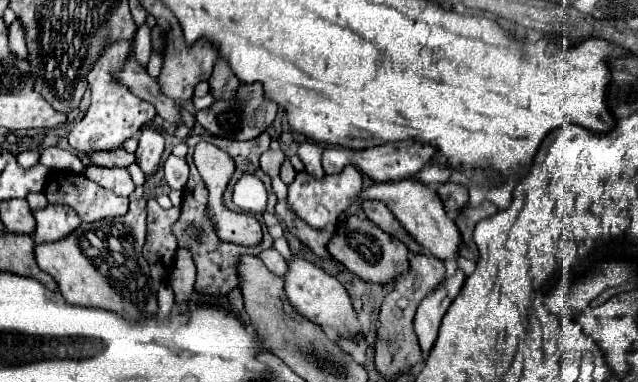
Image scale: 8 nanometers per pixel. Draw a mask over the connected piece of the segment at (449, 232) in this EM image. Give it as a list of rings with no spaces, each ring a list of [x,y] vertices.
[[[415,178],[375,184],[375,186],[369,186],[369,188],[361,190],[357,200],[365,200],[365,198],[377,198],[377,200],[385,202],[389,206],[389,210],[397,216],[397,220],[405,226],[405,230],[423,248],[427,248],[427,252],[433,254],[435,258],[439,258],[439,260],[457,258],[457,246],[461,242],[459,230],[457,230],[455,222],[451,220],[451,216],[443,210],[443,204],[441,204],[439,196],[427,184],[423,184],[423,182],[415,180]]]

